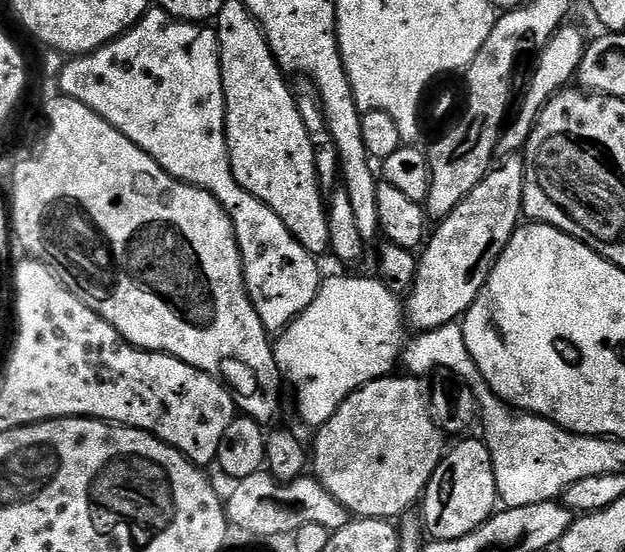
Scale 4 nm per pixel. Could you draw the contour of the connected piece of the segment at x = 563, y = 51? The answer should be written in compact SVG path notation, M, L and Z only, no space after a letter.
M562 25L561 29L549 39L548 44L541 47L536 55L536 58L538 57L537 67L534 68L533 75L529 78L529 87L525 90L525 99L522 100L521 107L517 110L517 115L514 116L513 114L505 122L504 129L498 136L496 151L498 155L521 154L531 136L537 117L541 115L541 109L574 81L579 64L585 55L587 38L584 38L575 27L569 25Z

